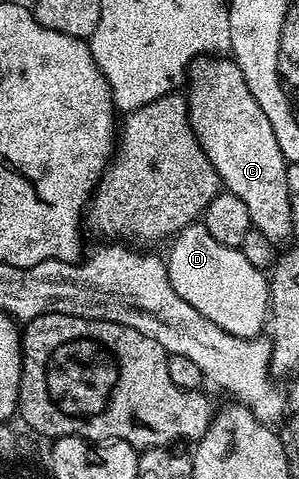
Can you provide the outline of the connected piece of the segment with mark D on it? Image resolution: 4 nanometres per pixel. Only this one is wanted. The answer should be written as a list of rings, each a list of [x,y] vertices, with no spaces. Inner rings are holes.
[[[202,221],[189,223],[175,235],[171,245],[166,260],[169,283],[177,295],[233,336],[257,338],[269,318],[270,287],[265,272],[250,264],[241,248],[220,245]]]

